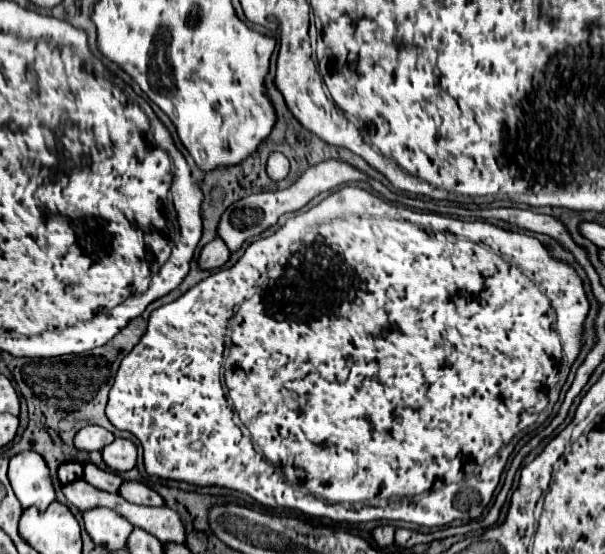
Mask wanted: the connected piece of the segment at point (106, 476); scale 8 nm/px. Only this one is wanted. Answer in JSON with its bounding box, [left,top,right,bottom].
[84,462,122,492]

